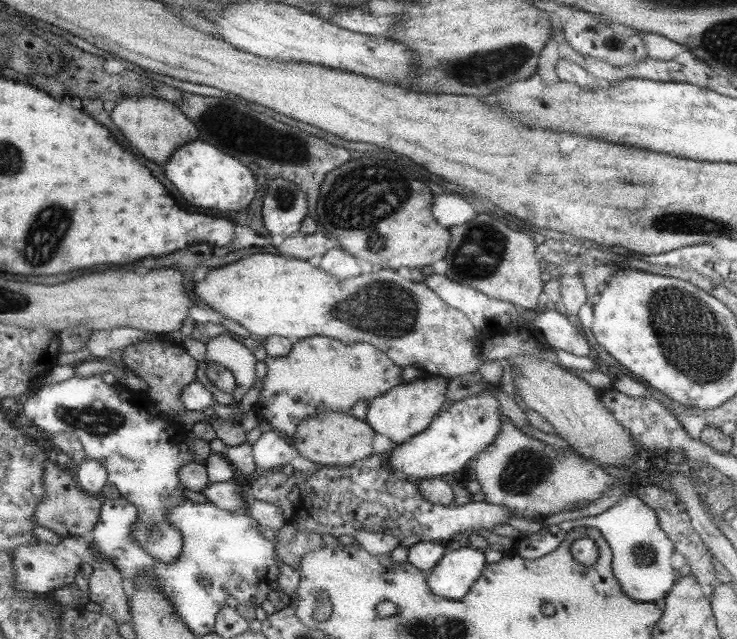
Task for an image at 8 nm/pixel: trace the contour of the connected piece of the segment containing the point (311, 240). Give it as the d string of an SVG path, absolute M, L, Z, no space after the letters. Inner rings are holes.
M322 230L316 233L296 235L280 239L277 248L281 256L297 258L303 261L311 261L313 258L321 258L326 254L326 242L329 236Z

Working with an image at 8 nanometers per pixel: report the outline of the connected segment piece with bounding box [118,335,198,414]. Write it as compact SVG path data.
M159 335L158 338L152 336L138 344L124 347L118 364L134 371L148 383L148 394L152 400L153 410L160 411L162 414L176 414L187 410L180 393L186 385L197 380L198 361L182 344L173 342L164 335Z

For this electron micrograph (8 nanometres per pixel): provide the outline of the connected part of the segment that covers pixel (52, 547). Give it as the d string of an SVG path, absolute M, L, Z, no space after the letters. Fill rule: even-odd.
M87 535L62 537L62 541L57 544L48 542L32 541L28 545L20 545L16 549L16 590L28 590L28 592L49 592L50 590L61 589L74 582L76 572L87 560L89 554L89 540Z

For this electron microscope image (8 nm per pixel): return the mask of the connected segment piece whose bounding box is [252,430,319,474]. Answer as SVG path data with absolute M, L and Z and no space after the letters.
M276 430L261 434L252 445L253 459L260 470L282 468L292 464L296 472L314 474L318 470L318 463L314 463L301 456L301 453L288 442L288 438Z

